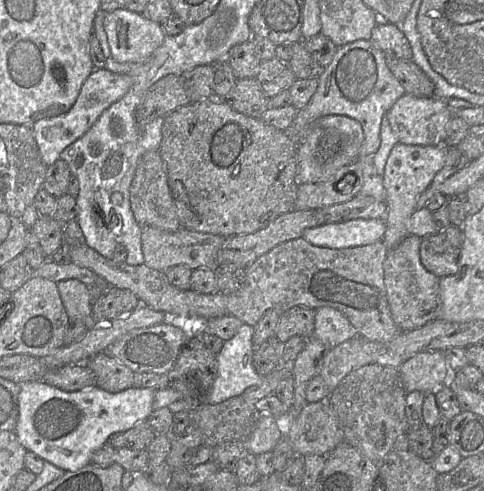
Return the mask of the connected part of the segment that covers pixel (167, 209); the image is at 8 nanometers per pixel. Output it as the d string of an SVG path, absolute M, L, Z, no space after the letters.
M148 151L140 157L129 192L131 210L140 226L150 226L169 232L181 228L168 185L166 167L159 151Z

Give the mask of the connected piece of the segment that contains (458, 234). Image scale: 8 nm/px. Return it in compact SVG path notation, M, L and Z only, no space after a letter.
M453 225L423 237L420 244L421 263L439 278L455 275L459 271L463 241L462 227Z

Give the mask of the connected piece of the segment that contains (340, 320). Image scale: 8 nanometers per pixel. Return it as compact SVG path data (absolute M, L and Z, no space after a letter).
M320 307L314 312L315 327L312 337L322 342L327 350L358 335L356 329L340 311L331 307Z

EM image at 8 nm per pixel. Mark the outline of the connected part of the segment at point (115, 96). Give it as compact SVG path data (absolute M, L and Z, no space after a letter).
M105 68L94 69L84 81L74 105L67 113L34 122L31 128L44 164L50 166L60 159L62 151L83 136L104 110L129 91L132 83L128 74L114 73Z

